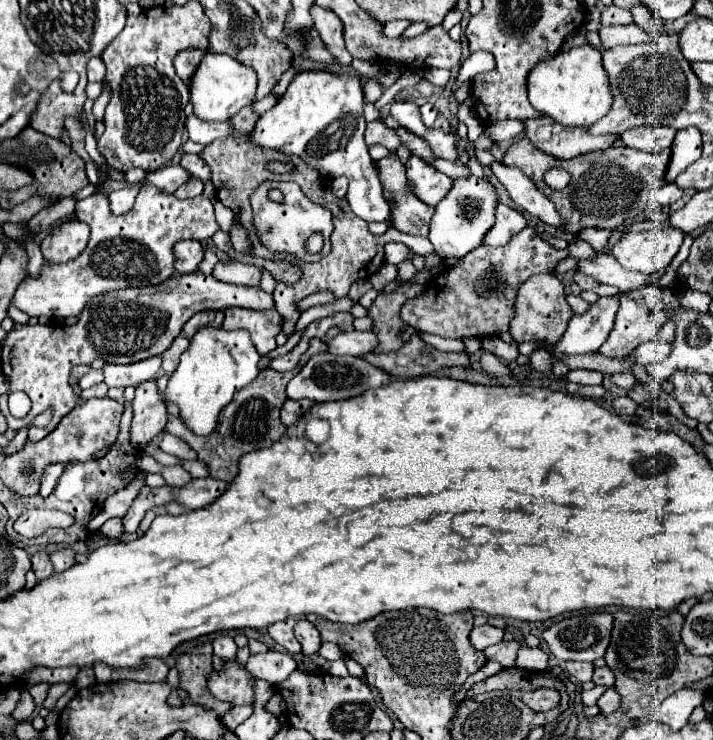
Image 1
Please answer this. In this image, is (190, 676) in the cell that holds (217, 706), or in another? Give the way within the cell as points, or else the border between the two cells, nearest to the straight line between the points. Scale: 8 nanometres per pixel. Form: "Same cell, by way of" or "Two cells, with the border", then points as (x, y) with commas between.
Same cell, by way of (203, 691)

